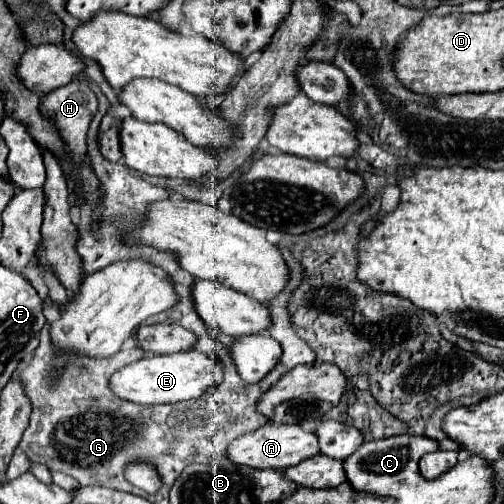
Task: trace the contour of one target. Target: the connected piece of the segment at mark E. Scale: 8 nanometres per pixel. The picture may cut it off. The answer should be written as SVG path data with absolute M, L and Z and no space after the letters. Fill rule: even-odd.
M190 349L172 355L142 357L140 361L124 365L110 377L110 391L114 391L116 397L132 403L158 405L158 403L178 403L200 397L208 387L218 385L220 381L222 381L220 361Z

